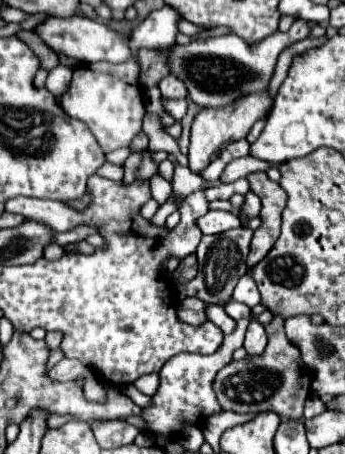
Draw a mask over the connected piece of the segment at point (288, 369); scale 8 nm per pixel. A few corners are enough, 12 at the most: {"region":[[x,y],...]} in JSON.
{"region":[[274,317],[268,347],[222,367],[234,413],[302,419],[310,371]]}

